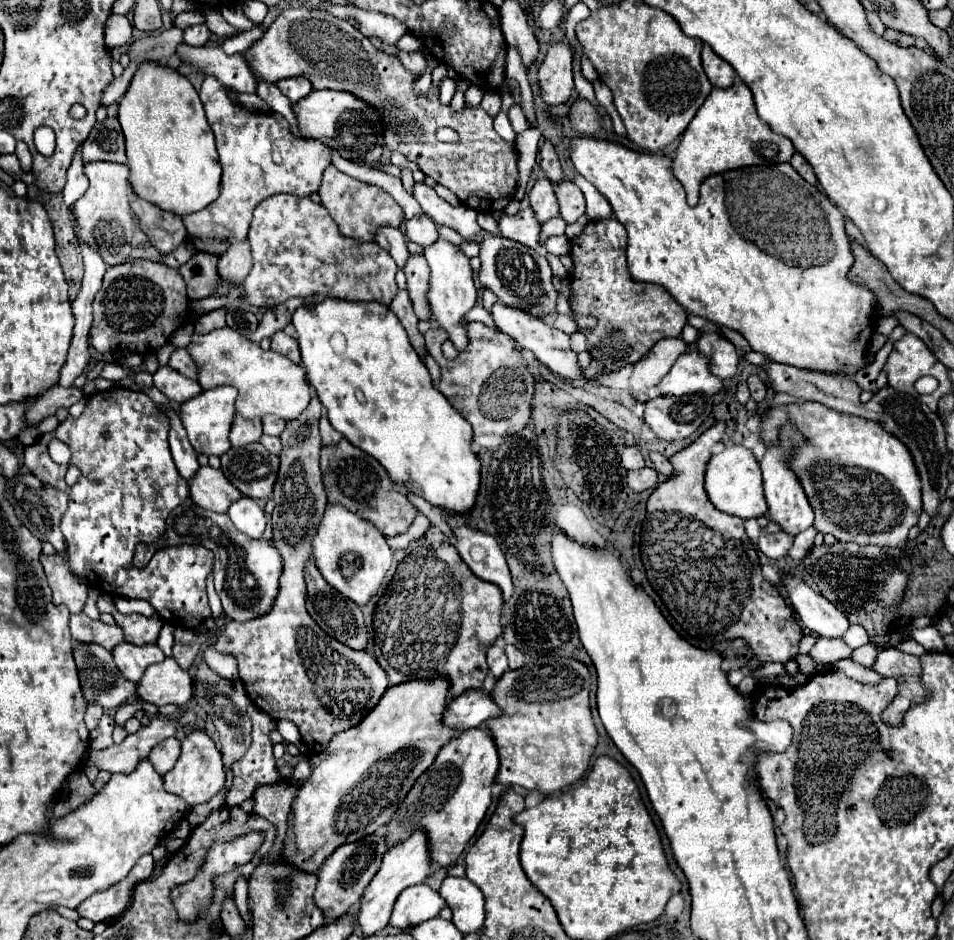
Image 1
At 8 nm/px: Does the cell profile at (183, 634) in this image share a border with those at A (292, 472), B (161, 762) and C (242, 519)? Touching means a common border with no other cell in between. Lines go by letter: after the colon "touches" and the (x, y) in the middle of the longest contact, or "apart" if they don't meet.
A: touches (217, 632)
B: apart
C: apart

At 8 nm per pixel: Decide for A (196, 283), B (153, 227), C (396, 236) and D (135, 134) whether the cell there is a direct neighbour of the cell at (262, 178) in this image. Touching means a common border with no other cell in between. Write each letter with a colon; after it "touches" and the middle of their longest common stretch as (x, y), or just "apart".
A: touches (208, 253)
B: touches (185, 228)
C: apart
D: touches (217, 155)

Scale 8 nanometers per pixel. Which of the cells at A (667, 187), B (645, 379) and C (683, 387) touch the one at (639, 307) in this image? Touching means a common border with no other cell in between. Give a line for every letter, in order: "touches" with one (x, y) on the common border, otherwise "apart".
A: touches (645, 281)
B: touches (656, 343)
C: apart

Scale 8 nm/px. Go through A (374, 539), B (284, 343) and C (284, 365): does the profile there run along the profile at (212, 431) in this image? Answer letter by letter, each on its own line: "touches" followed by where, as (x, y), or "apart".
A: apart
B: apart
C: touches (229, 385)

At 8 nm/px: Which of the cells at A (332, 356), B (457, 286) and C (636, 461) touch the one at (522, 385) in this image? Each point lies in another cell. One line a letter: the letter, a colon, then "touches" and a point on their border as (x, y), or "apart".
A: touches (459, 413)
B: touches (468, 339)
C: apart

